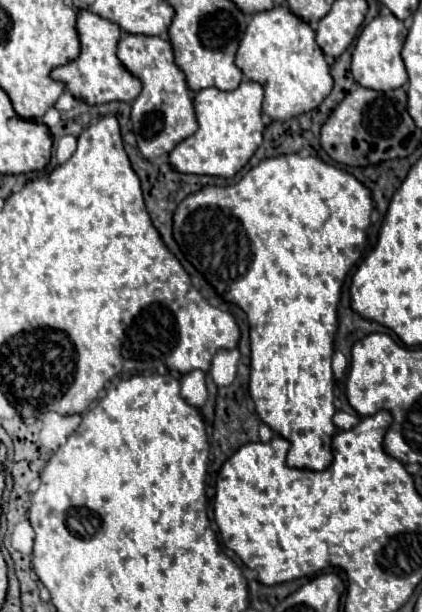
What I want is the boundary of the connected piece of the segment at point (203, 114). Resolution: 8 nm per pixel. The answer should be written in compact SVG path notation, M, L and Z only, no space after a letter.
M244 80L236 90L230 92L218 88L200 90L194 96L200 128L170 152L170 164L178 172L186 174L210 174L232 178L262 144L262 98L264 88L252 80Z

